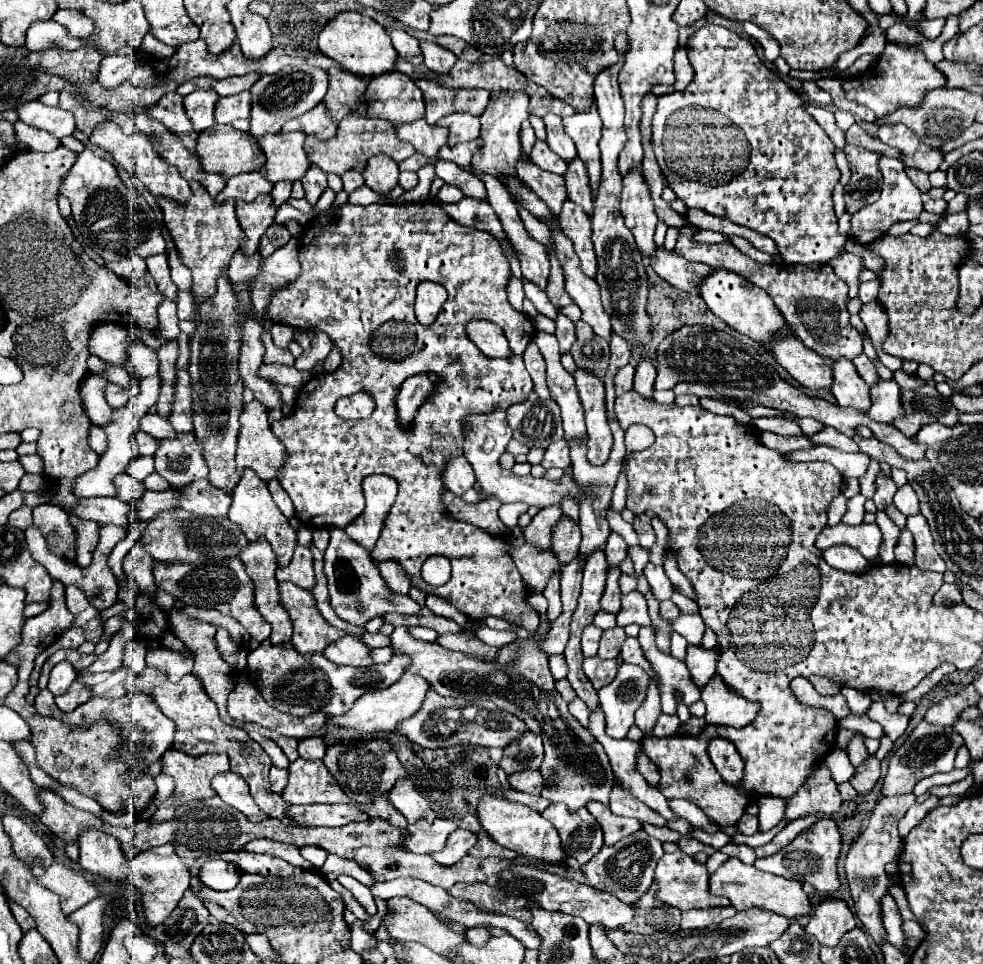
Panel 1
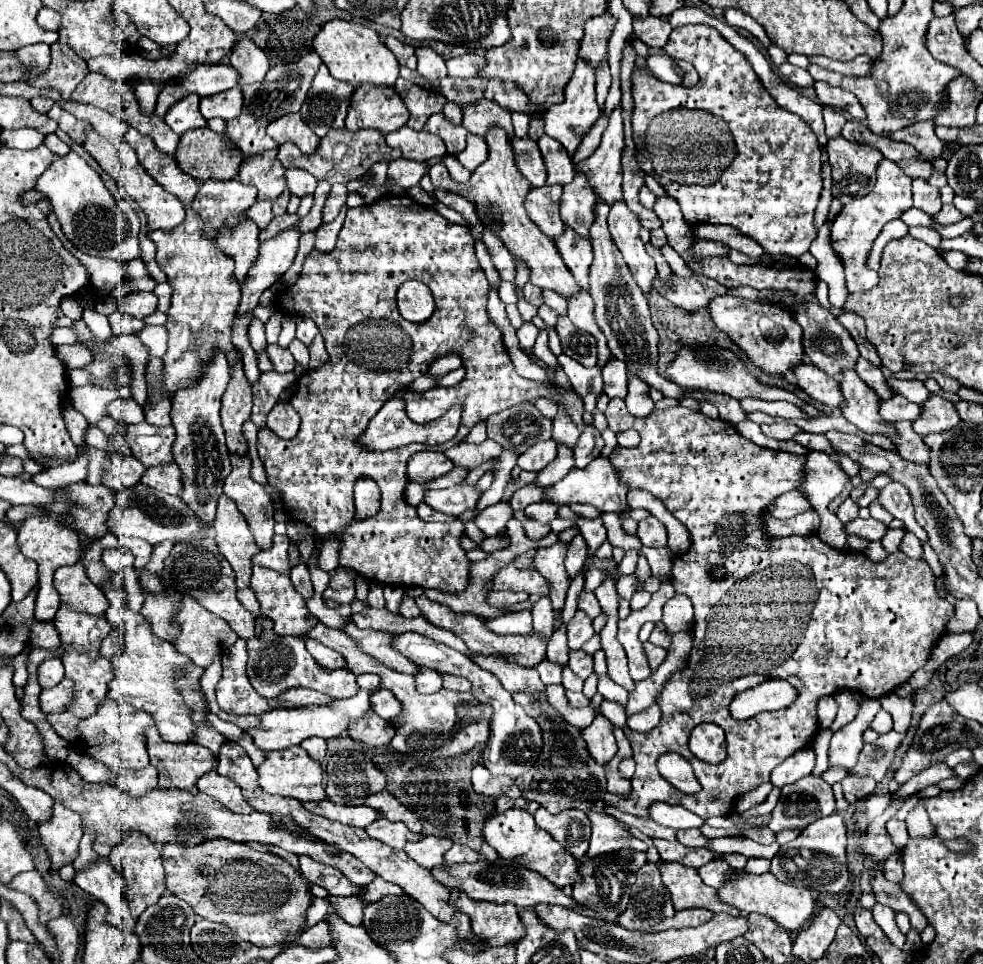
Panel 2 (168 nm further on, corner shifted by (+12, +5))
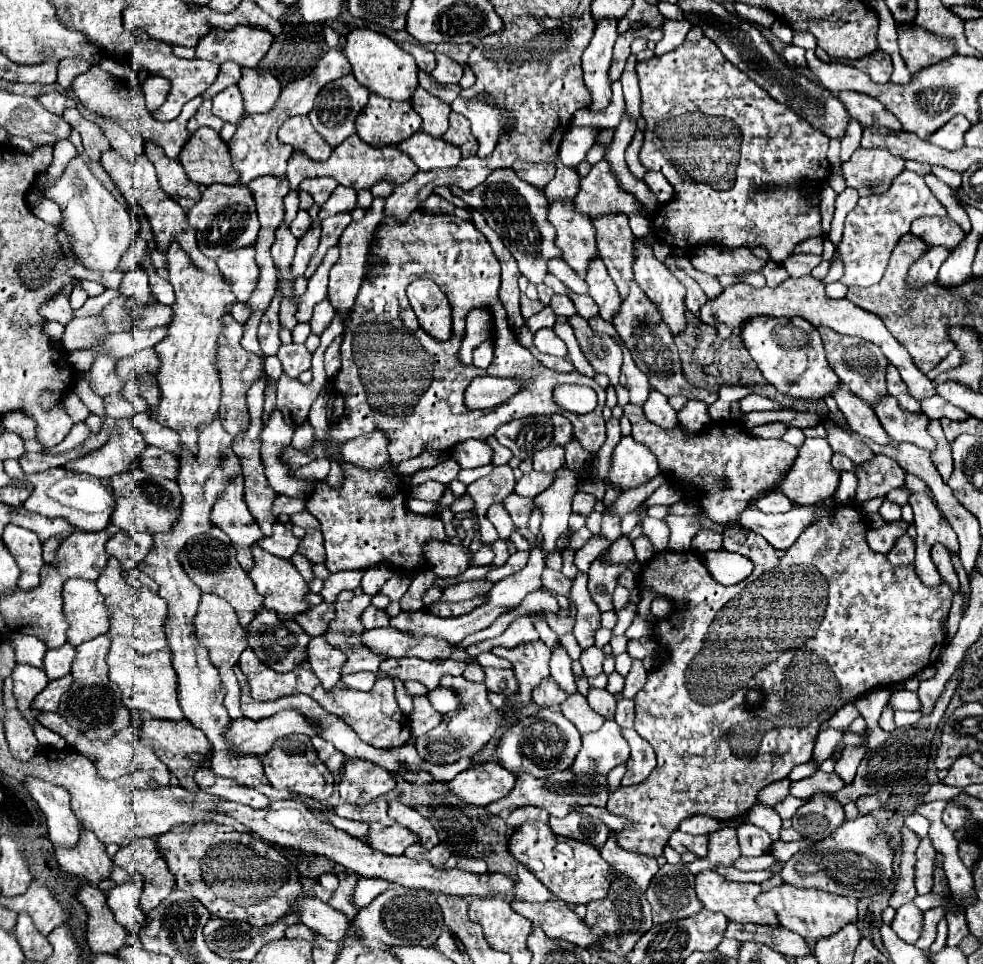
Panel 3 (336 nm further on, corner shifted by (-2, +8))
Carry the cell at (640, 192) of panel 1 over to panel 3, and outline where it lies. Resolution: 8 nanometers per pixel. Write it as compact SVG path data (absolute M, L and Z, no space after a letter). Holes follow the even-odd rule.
M645 239L633 241L633 271L635 281L639 287L647 293L647 297L657 303L663 321L671 327L673 335L685 329L685 287L679 283L679 279L653 255L651 243Z

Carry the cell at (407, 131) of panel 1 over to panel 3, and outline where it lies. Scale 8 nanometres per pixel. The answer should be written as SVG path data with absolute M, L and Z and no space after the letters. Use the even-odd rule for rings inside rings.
M417 131L397 145L407 153L415 165L423 171L437 167L455 167L461 161L461 151L443 137L431 137L425 131Z

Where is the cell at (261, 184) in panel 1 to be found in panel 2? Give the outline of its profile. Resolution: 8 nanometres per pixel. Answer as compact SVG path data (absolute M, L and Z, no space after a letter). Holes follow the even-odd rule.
M207 180L199 186L191 208L205 220L205 238L215 242L221 228L235 228L241 222L255 198L257 190L239 180Z

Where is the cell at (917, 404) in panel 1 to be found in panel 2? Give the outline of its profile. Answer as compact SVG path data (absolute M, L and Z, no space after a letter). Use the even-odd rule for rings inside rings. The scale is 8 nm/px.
M931 394L927 402L923 402L923 414L913 422L913 430L917 434L931 434L931 432L945 432L955 428L961 422L955 404L943 400L937 394Z

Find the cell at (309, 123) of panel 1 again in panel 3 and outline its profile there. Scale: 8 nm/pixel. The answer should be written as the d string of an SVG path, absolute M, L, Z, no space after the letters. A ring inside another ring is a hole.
M295 115L279 127L279 139L307 153L315 161L327 159L331 155L331 145L313 129L307 115Z

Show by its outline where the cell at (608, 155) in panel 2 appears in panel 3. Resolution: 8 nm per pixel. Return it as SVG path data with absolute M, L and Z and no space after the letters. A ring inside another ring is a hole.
M601 159L599 163L595 163L593 169L589 171L589 175L585 175L581 179L581 189L575 197L575 207L577 207L577 211L587 213L587 215L603 215L603 213L621 211L629 217L629 225L631 225L631 231L635 237L647 237L651 233L651 219L643 217L643 205L637 201L635 195L621 189L619 179L617 179L617 175L613 175L611 163L607 159Z

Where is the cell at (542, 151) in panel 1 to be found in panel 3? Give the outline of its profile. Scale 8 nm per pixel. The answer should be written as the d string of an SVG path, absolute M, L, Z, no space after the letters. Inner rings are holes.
M517 159L513 163L513 169L521 179L525 179L527 183L531 183L531 185L535 185L539 189L543 189L555 175L555 163L551 163L551 161L529 163L529 161Z

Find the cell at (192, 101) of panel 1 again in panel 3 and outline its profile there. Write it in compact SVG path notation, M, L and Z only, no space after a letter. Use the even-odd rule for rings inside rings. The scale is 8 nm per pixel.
M211 99L203 101L203 105L197 109L197 113L189 119L187 129L193 133L193 131L197 131L203 125L207 125L207 127L211 127L215 131L221 131L221 127L223 127L223 121L219 117L215 117L213 111L211 111Z

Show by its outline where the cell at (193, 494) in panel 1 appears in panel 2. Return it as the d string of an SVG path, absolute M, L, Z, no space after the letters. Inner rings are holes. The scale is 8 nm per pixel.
M165 464L165 466L147 468L145 474L141 476L141 482L145 486L151 486L151 488L167 492L167 494L179 494L181 486L183 486L181 470L179 470L177 464Z

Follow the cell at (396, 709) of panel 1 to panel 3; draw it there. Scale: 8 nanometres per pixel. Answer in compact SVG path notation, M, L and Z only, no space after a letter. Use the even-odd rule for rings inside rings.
M289 707L261 721L251 721L245 717L235 719L231 721L225 737L227 737L227 743L231 743L237 753L263 755L281 737L293 735L293 733L315 737L319 735L319 731L321 727L309 723L299 709Z

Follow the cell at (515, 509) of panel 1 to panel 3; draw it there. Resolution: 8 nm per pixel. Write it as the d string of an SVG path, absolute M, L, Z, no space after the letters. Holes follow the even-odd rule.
M497 539L495 545L493 545L493 551L495 551L495 559L493 559L493 565L503 565L507 559L509 559L509 543L503 541L503 539Z

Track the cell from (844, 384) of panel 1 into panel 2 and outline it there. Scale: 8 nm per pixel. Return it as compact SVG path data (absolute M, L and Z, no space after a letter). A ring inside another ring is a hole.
M855 370L843 372L841 392L845 396L841 412L851 424L869 434L883 434L883 436L893 434L893 428L879 416L881 398L877 398L877 394L873 394L873 390L865 386L865 382L857 376Z

